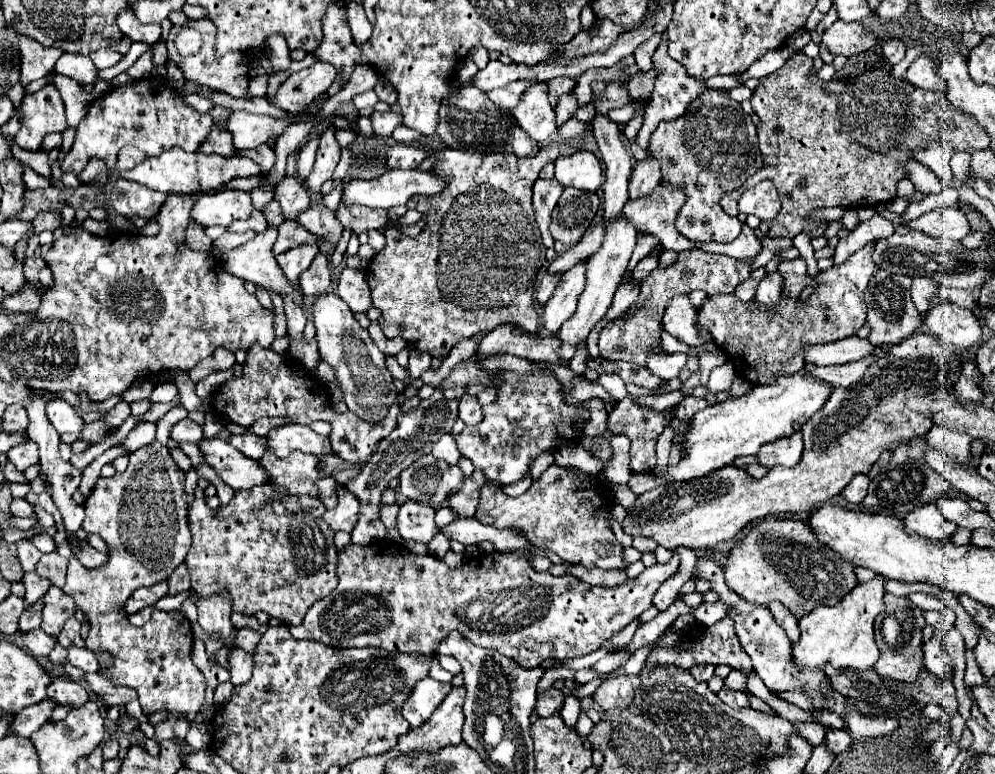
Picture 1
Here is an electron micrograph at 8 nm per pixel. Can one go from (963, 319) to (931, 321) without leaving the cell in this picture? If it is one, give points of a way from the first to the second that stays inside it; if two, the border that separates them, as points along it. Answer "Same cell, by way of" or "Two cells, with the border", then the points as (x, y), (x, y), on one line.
Same cell, by way of (947, 324)

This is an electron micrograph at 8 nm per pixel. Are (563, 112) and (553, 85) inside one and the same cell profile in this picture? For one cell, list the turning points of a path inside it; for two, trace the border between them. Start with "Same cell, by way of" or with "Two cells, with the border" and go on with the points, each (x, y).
Two cells, with the border (553, 107), (556, 107), (556, 104), (558, 103), (558, 98), (560, 98), (560, 96), (563, 96), (564, 94), (567, 94), (570, 90), (575, 89)

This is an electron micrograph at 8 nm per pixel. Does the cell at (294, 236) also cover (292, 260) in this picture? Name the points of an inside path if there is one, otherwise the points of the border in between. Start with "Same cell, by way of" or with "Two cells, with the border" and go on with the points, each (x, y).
Two cells, with the border (275, 256), (279, 256), (280, 254), (288, 252), (288, 250), (293, 250), (294, 248), (303, 245), (314, 245), (318, 247)

